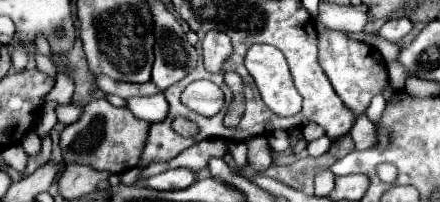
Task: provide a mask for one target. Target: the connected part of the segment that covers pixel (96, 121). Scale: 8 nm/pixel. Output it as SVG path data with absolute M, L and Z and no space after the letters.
M93 99L83 105L81 117L67 125L61 133L61 149L65 163L81 163L109 173L125 173L139 163L149 123L131 115L127 107L113 107L105 99Z

